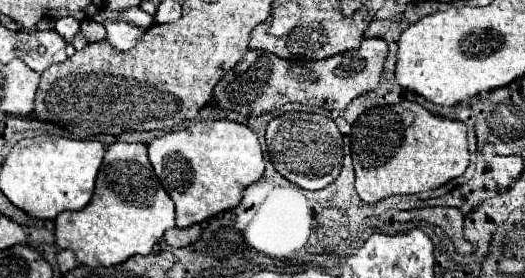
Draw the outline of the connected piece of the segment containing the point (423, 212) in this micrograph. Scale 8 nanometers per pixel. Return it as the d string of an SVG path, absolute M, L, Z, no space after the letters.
M419 208L419 210L405 210L395 212L397 222L407 220L425 220L429 224L435 224L443 228L449 238L453 240L459 254L473 254L475 248L463 238L463 214L459 208Z

